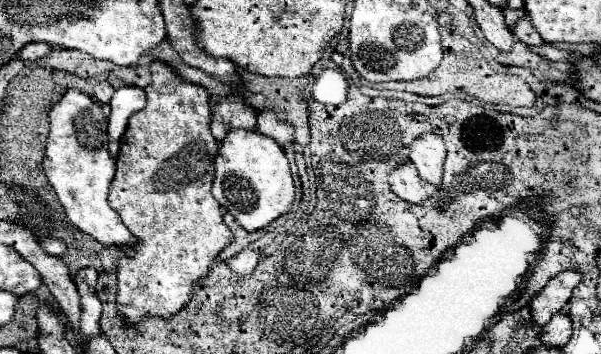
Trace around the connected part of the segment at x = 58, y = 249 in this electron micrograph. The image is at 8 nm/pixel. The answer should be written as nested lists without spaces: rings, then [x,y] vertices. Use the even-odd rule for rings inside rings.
[[[46,238],[44,242],[40,242],[40,246],[42,246],[42,250],[46,250],[46,254],[52,254],[56,258],[64,256],[64,248],[66,248],[66,244],[58,238]]]

